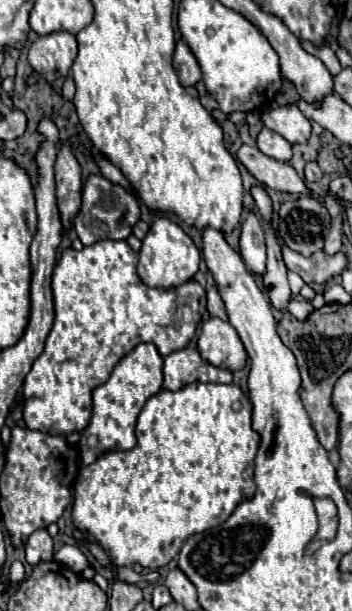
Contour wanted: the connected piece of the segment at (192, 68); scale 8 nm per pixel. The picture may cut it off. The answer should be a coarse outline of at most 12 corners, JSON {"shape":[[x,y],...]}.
{"shape":[[176,42],[174,70],[184,86],[202,78],[186,42]]}

